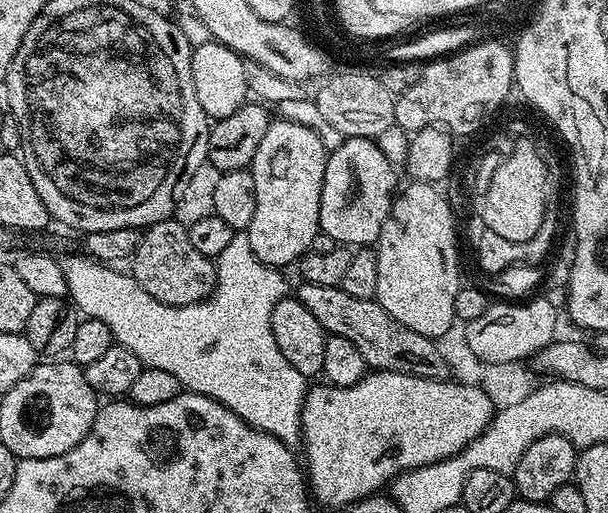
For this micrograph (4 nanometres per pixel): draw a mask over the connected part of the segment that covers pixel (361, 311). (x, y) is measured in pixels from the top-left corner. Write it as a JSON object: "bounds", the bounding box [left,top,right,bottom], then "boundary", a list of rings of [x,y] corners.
{"bounds":[296,283,446,378],"boundary":[[[316,283],[299,284],[296,296],[299,301],[312,311],[312,316],[324,327],[327,334],[350,340],[364,355],[367,366],[371,370],[396,371],[411,373],[417,377],[445,378],[446,361],[437,349],[435,342],[424,335],[416,335],[408,327],[396,323],[388,311],[374,299],[356,299],[356,295],[348,295],[337,285],[317,285]]]}

